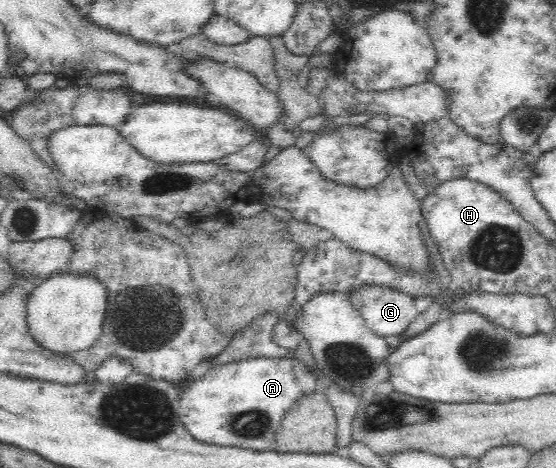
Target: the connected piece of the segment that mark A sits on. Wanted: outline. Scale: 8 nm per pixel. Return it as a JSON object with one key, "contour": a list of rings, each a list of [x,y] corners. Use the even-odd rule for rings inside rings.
{"contour":[[[256,357],[211,367],[199,380],[184,386],[180,390],[178,414],[196,441],[212,446],[272,451],[274,435],[284,413],[303,396],[316,392],[316,387],[317,379],[298,359]],[[230,411],[236,411],[236,415],[230,415]]]}

